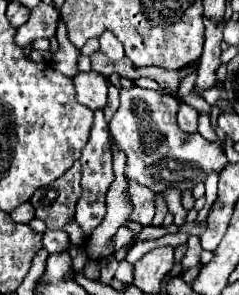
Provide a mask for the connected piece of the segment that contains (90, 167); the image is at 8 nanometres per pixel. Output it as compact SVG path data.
M102 110L94 112L94 126L90 132L90 140L82 150L82 196L80 202L76 204L76 222L84 230L86 238L90 238L92 230L102 222L106 214L106 192L110 184L114 182L114 172L112 172L112 152L110 152L110 138L108 138L108 126L104 122Z

